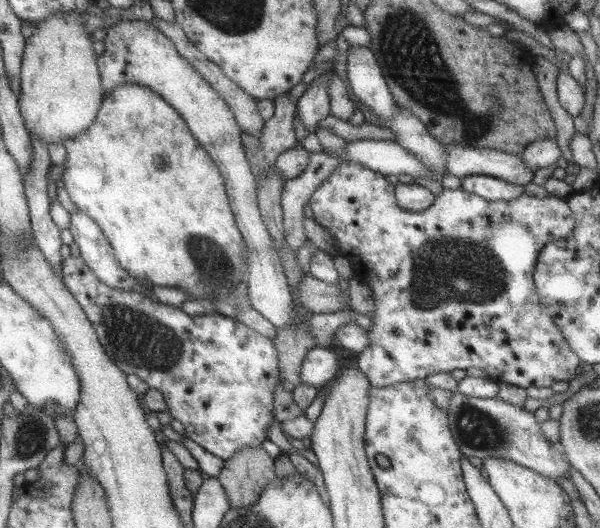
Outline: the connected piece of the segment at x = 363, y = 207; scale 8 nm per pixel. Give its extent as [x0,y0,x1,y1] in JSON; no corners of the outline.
[310,162,581,389]

